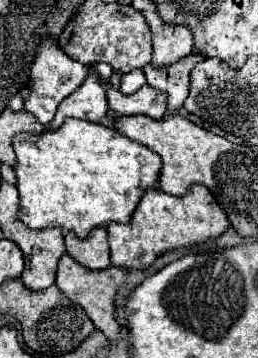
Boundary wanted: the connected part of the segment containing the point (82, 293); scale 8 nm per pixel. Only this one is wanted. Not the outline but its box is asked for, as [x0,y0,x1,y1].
[56,254,126,340]

